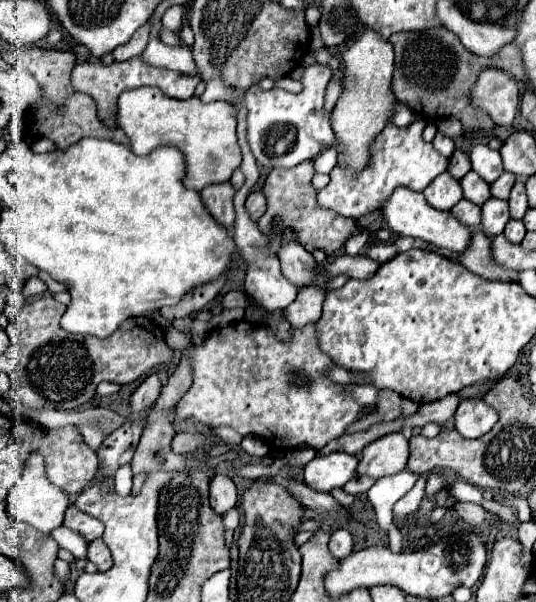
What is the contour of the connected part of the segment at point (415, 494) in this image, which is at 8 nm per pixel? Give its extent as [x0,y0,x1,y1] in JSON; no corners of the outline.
[393,475,427,521]

